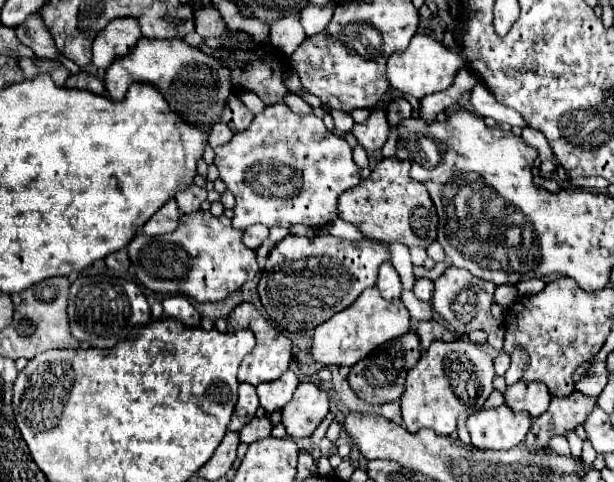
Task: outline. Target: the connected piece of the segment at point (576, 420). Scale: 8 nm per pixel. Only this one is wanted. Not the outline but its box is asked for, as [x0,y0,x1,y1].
[526,391,594,451]

